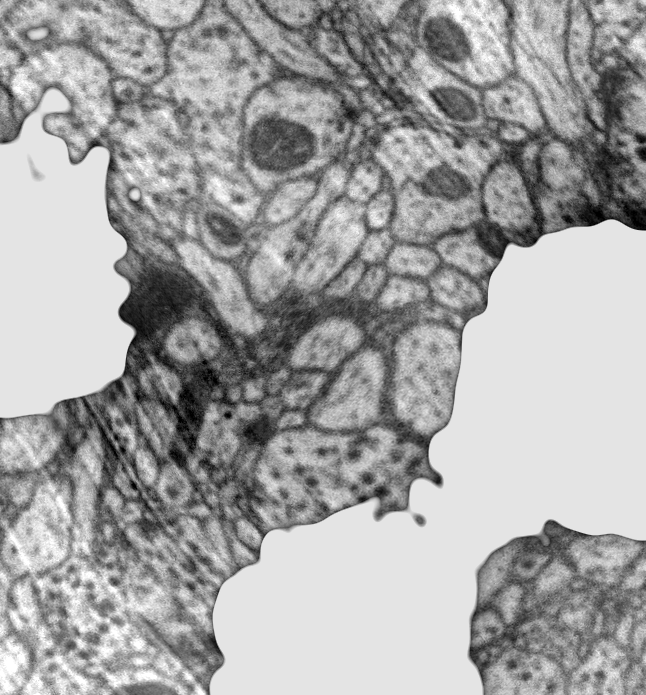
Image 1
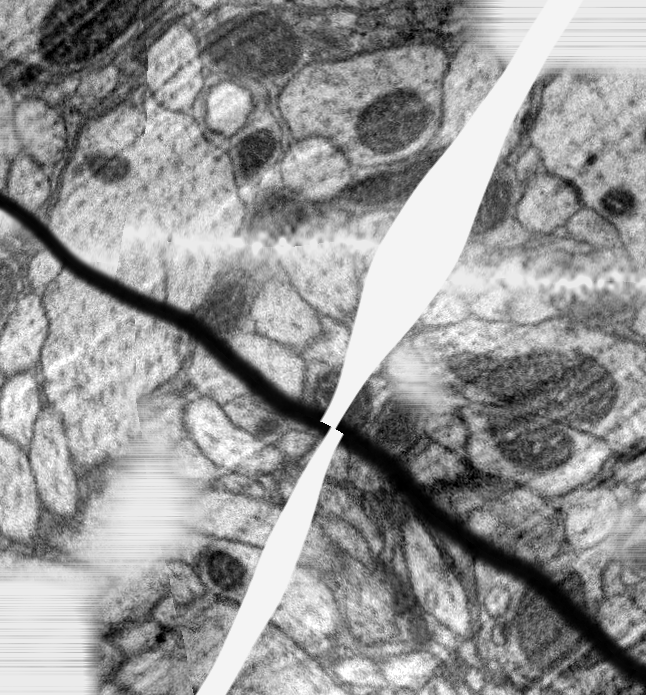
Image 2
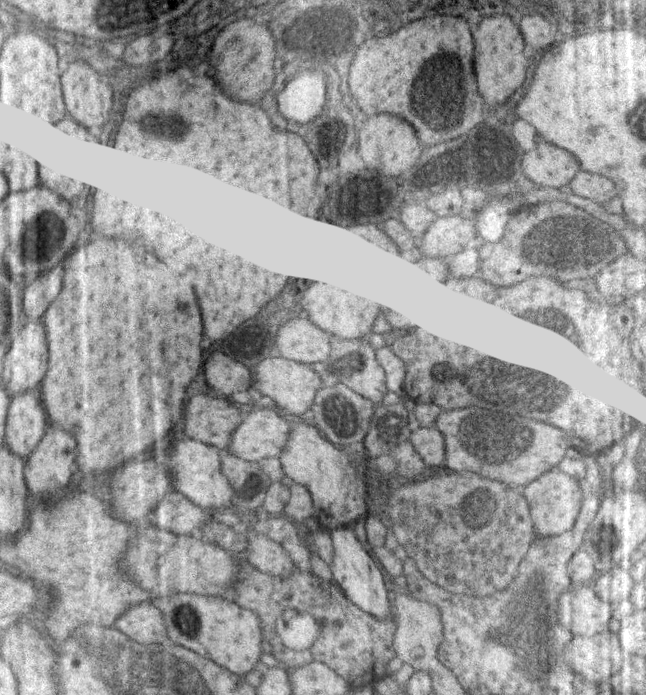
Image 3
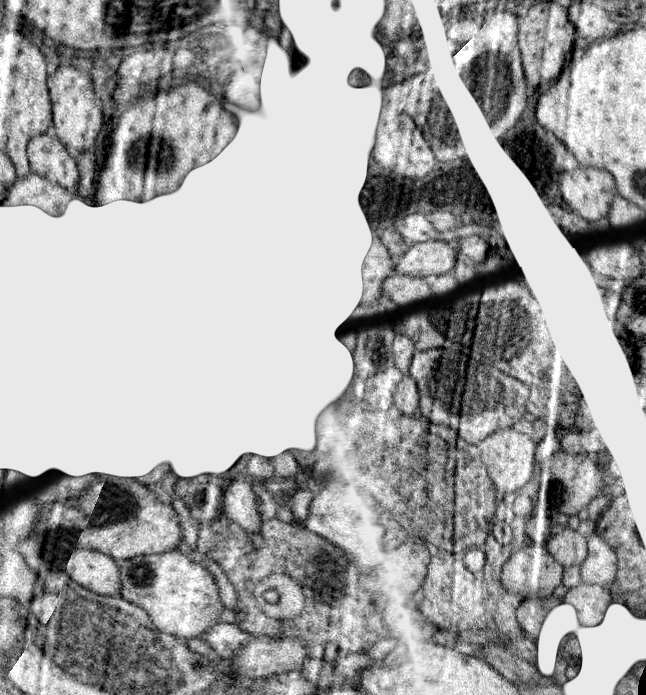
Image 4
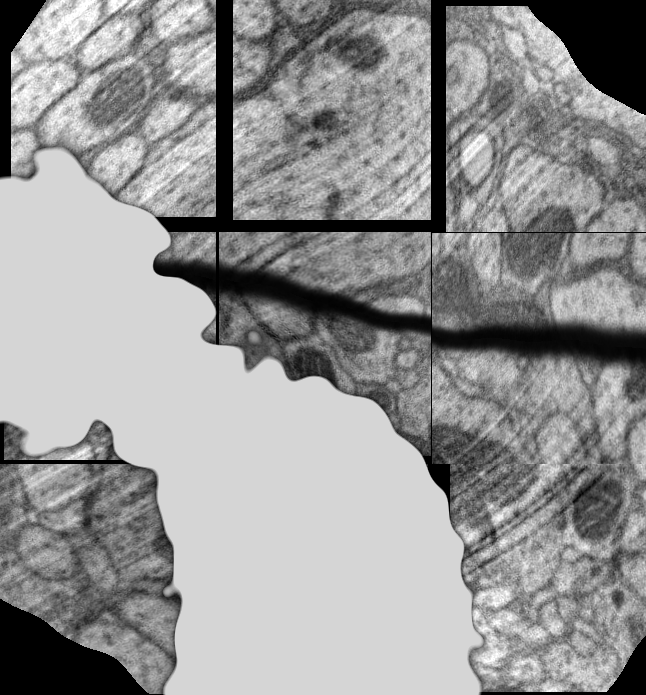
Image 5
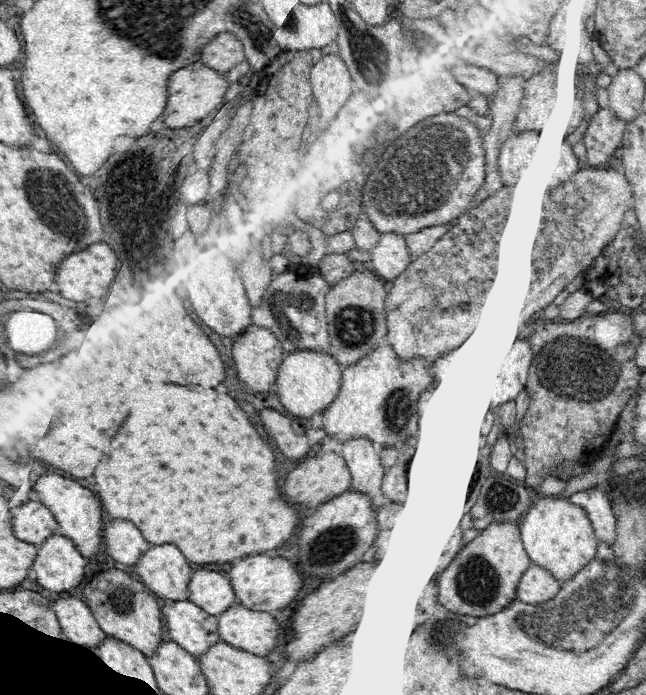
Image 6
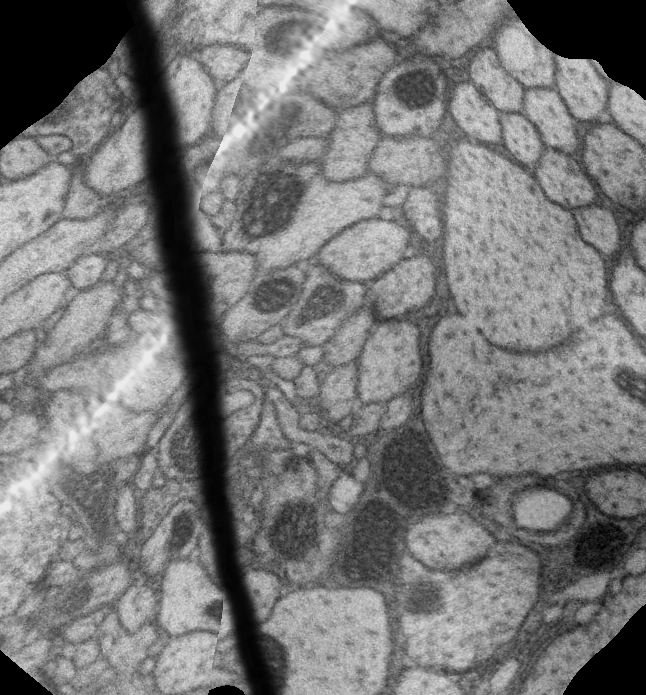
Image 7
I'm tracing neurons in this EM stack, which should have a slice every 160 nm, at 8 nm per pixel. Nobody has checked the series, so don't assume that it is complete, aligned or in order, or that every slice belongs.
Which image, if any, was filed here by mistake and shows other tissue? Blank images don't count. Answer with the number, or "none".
1

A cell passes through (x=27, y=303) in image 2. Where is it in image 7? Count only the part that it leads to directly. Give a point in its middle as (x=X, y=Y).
(x=562, y=179)

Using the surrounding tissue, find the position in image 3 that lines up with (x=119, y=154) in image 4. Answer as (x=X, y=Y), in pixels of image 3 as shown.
(x=131, y=112)

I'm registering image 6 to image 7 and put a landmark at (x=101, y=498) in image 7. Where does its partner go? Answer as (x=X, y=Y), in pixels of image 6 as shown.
(x=489, y=68)

